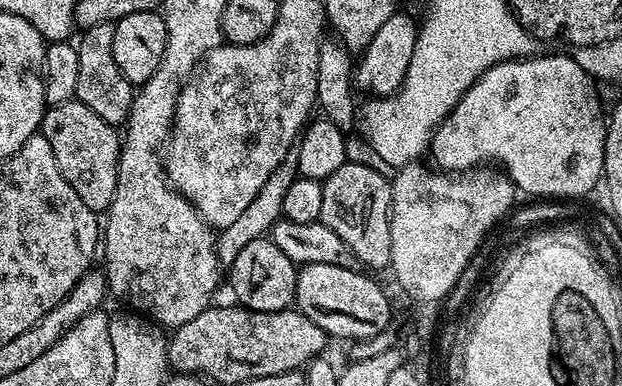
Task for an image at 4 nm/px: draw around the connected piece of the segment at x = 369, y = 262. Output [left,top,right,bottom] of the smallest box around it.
[321,163,392,271]

